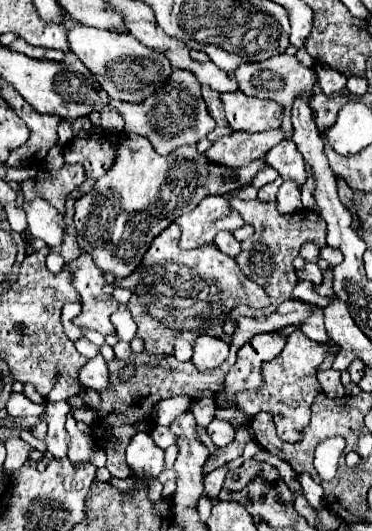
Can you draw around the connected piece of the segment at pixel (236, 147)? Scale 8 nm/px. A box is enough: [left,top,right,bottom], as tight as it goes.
[206,129,292,167]

